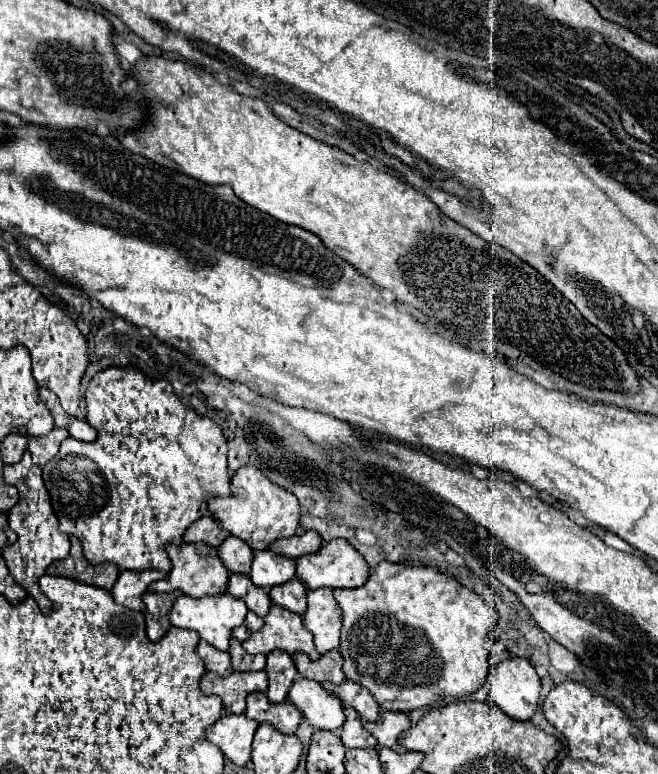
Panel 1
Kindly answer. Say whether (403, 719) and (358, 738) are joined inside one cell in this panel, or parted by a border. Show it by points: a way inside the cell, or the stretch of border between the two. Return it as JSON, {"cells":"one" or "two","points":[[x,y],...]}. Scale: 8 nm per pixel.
{"cells":"two","points":[[363,722],[365,730],[377,739],[377,744],[379,748]]}

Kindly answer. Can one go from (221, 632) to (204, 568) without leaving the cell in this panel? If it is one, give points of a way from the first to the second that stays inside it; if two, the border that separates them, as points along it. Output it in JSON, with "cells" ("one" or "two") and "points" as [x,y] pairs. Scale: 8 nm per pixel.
{"cells":"two","points":[[182,595],[192,596],[193,598],[202,598],[203,596],[216,596],[227,592]]}

